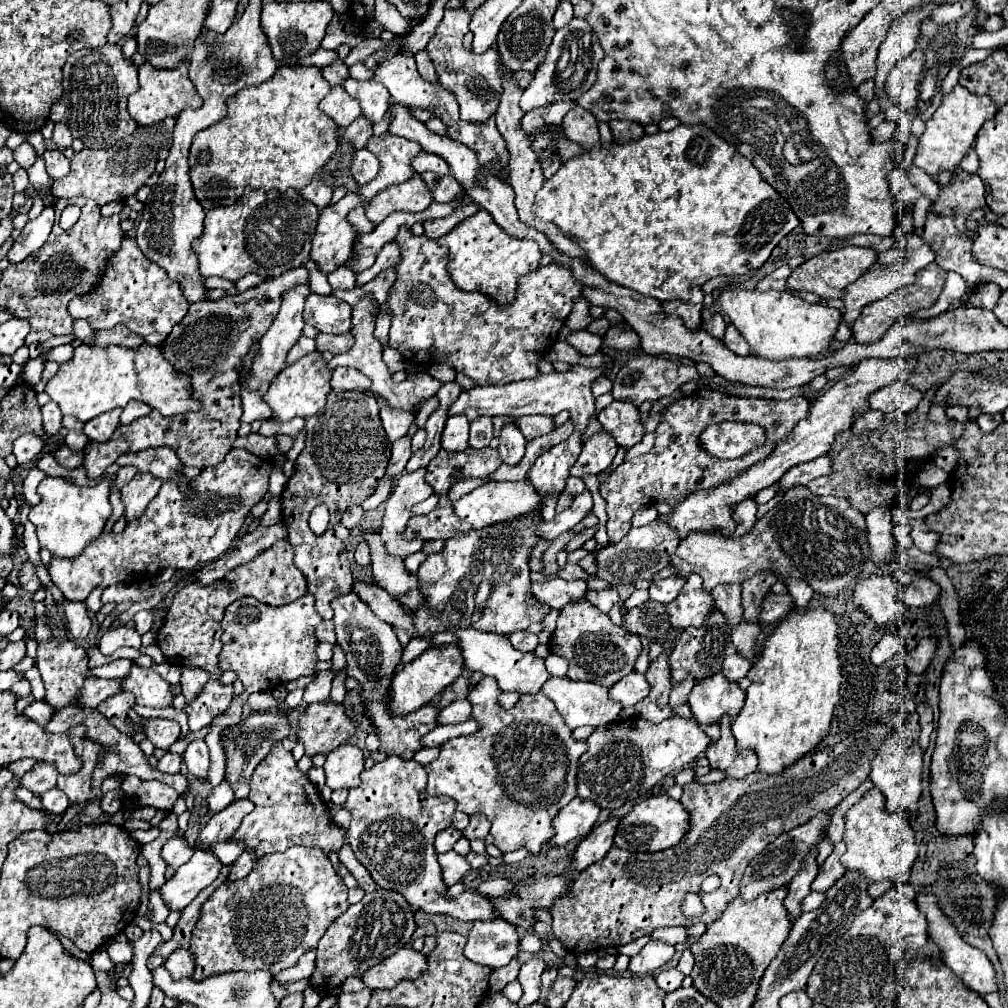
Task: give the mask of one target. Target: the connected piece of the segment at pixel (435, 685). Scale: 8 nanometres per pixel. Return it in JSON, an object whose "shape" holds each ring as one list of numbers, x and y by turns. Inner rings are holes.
{"shape":[[440,645,424,651,420,657,406,663,394,673,388,691,388,713,406,715,424,707,426,703,434,701,450,683,454,683,456,677,462,675,462,671,464,671,464,659,460,655,458,645]]}

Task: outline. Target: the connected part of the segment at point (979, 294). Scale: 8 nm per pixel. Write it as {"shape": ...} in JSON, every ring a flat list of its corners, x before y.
{"shape":[[984,283,984,285,978,287,978,291,976,291,976,295,972,297,970,303,976,305,976,307,982,307,982,309,994,309,1000,295,1002,295,1002,289,998,285]]}

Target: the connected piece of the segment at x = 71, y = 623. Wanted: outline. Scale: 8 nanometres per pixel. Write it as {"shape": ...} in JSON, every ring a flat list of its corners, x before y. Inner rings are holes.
{"shape":[[64,603,64,615,70,637,84,639,90,631,90,615,84,603]]}

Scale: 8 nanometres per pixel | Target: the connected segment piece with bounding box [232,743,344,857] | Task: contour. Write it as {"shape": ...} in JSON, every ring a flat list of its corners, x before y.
{"shape":[[282,743,272,747,260,767,252,773,248,799,254,803,254,811,242,819,232,839,244,839,246,849,254,847,258,857,284,851,284,845,320,847,324,853,330,853,332,849,338,851,344,845,344,829,330,827,326,803,310,779,296,767,292,753,286,751]]}

